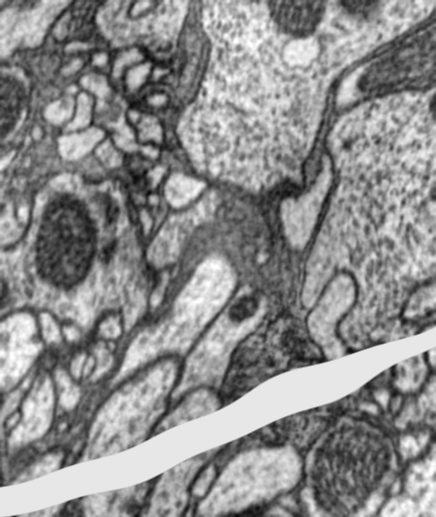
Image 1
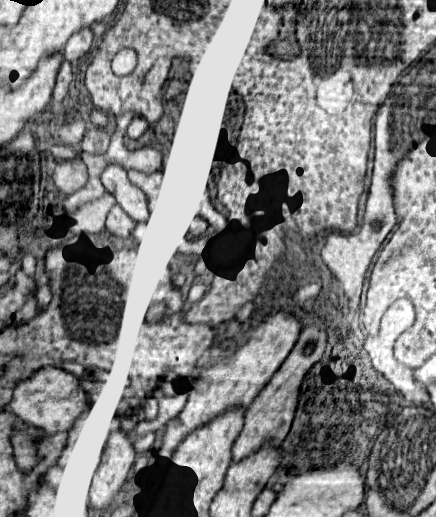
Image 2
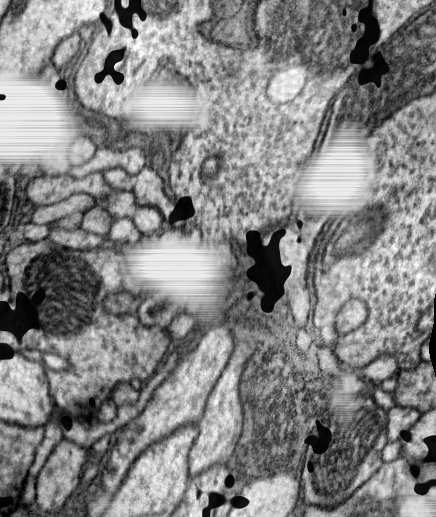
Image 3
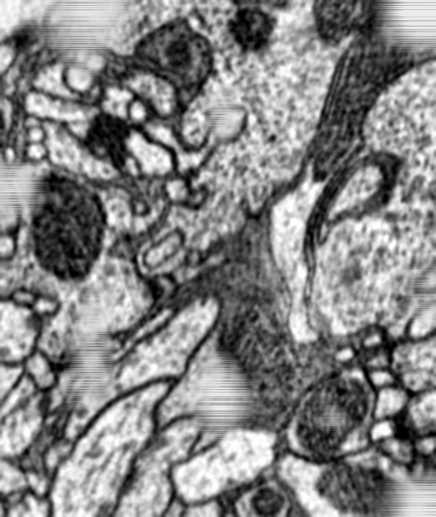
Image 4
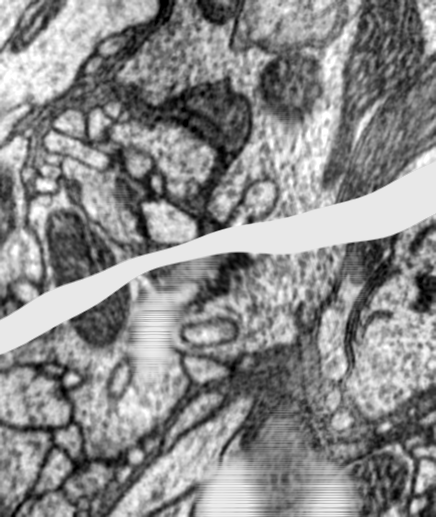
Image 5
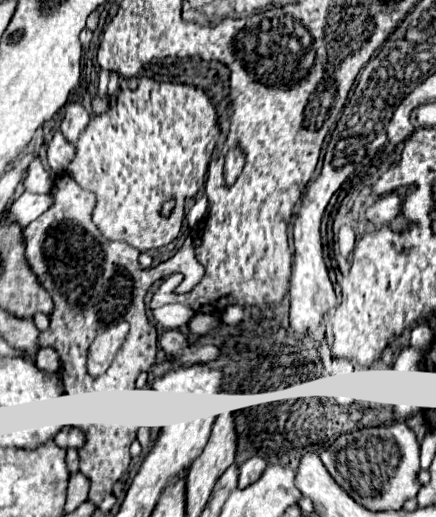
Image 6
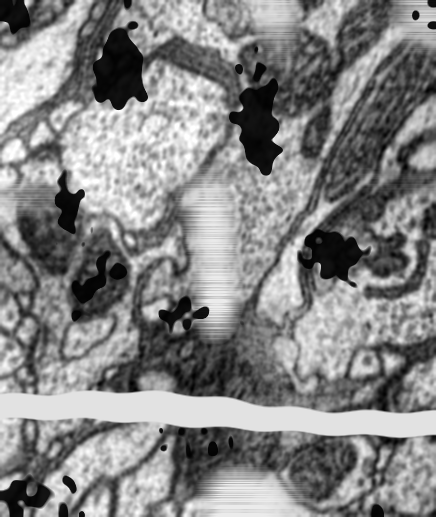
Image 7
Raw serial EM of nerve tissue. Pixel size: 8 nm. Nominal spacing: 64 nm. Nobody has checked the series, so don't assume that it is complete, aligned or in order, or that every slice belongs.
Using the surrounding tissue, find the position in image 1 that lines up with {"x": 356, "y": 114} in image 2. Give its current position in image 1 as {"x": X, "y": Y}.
{"x": 320, "y": 74}

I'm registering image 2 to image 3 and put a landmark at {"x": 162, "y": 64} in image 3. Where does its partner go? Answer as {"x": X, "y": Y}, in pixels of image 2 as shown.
{"x": 175, "y": 66}

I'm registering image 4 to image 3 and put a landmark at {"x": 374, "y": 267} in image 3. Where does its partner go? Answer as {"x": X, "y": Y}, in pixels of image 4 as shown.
{"x": 370, "y": 225}

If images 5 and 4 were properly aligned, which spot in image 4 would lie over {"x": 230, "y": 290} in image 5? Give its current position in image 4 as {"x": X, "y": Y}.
{"x": 186, "y": 192}

